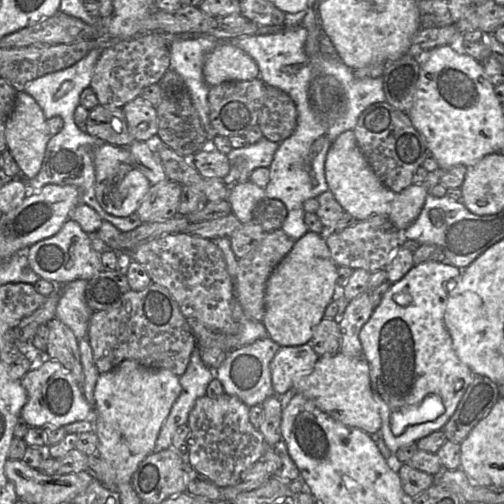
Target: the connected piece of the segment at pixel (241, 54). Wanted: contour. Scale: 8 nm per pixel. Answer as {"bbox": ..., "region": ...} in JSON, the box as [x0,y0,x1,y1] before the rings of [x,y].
{"bbox":[203,41,259,86],"region":[[[220,41],[207,55],[203,74],[206,83],[217,86],[230,81],[249,81],[259,77],[256,62],[232,41]]]}

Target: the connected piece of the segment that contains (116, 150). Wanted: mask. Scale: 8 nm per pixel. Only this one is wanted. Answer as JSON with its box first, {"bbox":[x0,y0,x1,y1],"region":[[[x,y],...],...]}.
{"bbox":[94,142,151,217],"region":[[[104,142],[94,148],[95,193],[101,207],[109,214],[127,217],[135,213],[151,187],[148,178],[133,164],[128,147]]]}

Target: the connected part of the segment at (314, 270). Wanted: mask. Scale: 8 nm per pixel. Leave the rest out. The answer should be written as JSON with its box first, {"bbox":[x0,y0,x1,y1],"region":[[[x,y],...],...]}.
{"bbox":[262,230,338,347],"region":[[[309,230],[295,242],[267,280],[262,323],[269,337],[280,347],[309,343],[333,300],[337,278],[338,265],[331,256],[326,240]]]}

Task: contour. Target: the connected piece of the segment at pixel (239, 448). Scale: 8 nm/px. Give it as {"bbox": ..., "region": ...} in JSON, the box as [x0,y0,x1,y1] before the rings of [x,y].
{"bbox":[186,393,265,486],"region":[[[224,393],[217,398],[199,397],[189,413],[190,429],[186,453],[191,466],[217,486],[235,485],[243,472],[258,462],[265,452],[265,441],[249,419],[250,407],[239,398]]]}

